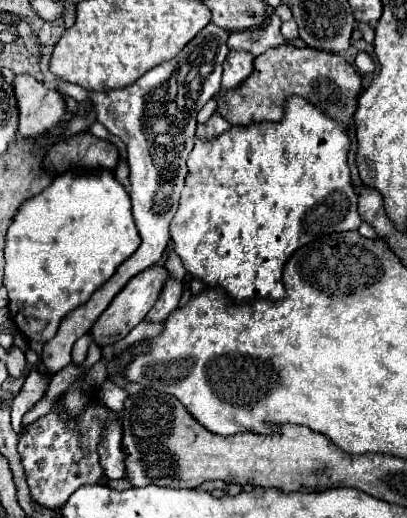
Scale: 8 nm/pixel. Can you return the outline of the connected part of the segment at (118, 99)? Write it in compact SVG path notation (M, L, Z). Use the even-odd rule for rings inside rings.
M208 23L186 51L182 51L174 61L156 65L154 69L146 71L134 85L126 89L110 89L92 93L90 99L96 105L98 121L116 137L120 137L128 149L128 165L130 165L130 199L132 199L132 215L136 229L142 237L138 251L120 265L120 269L102 285L90 301L78 309L74 309L68 317L64 317L58 333L44 345L42 361L44 365L58 373L66 365L72 363L72 345L102 315L102 311L110 305L114 295L140 271L148 269L150 265L158 263L168 241L170 241L170 221L178 209L180 191L184 187L184 177L188 173L186 159L190 149L194 147L194 133L196 133L196 115L204 107L204 103L220 91L222 79L222 65L228 59L230 49L226 47L228 33L214 23ZM154 163L168 163L174 169L174 177L168 179Z

